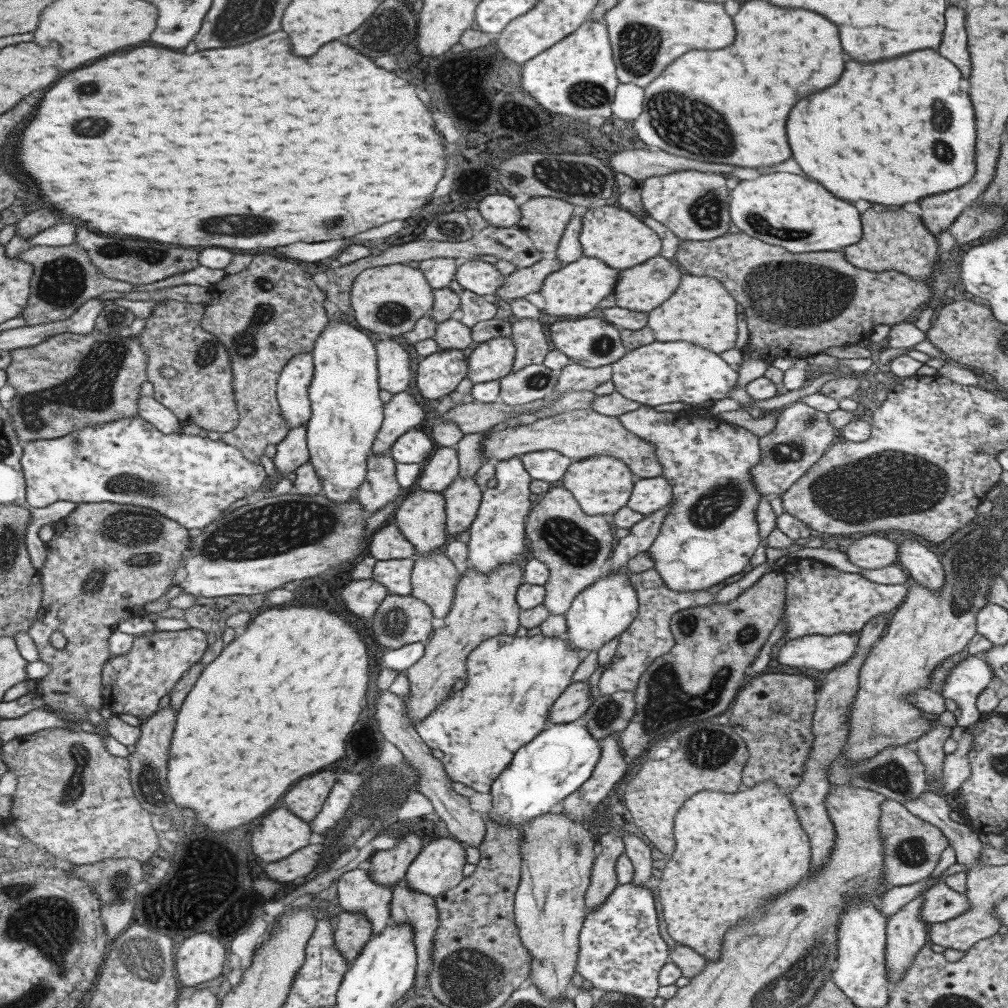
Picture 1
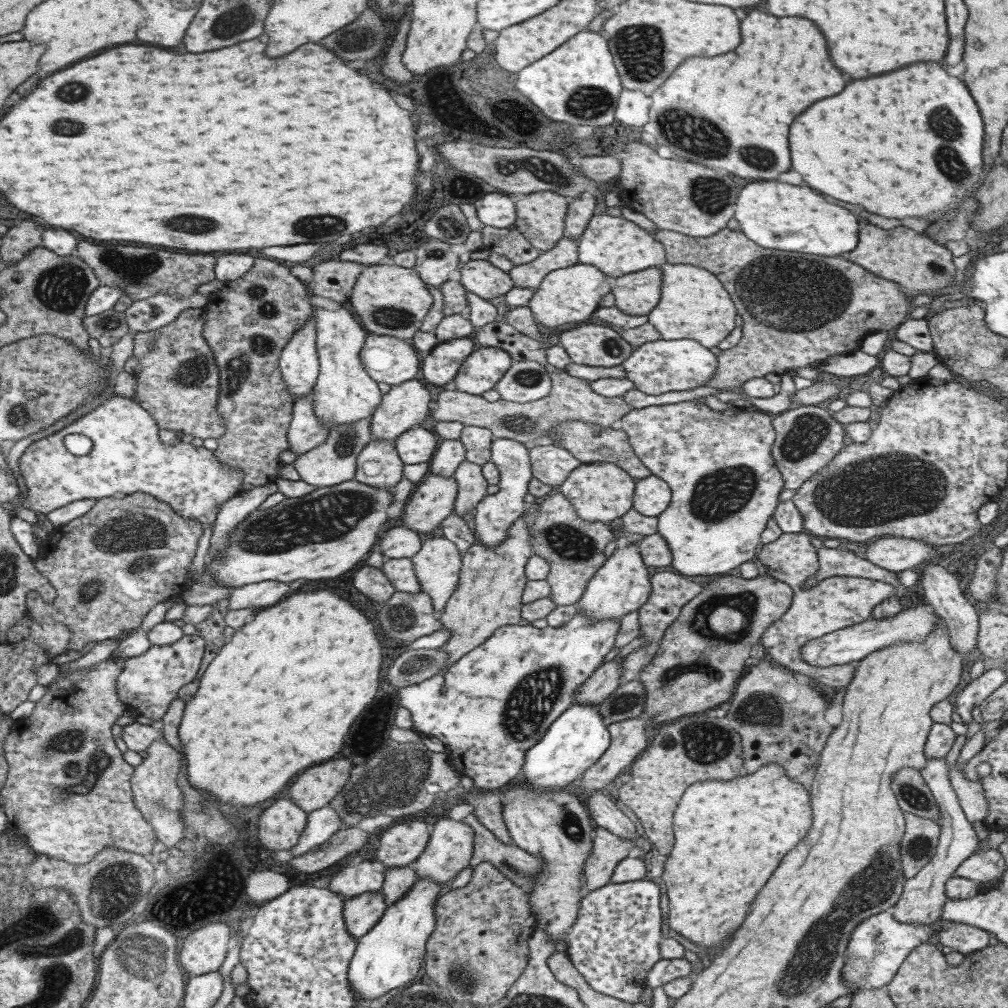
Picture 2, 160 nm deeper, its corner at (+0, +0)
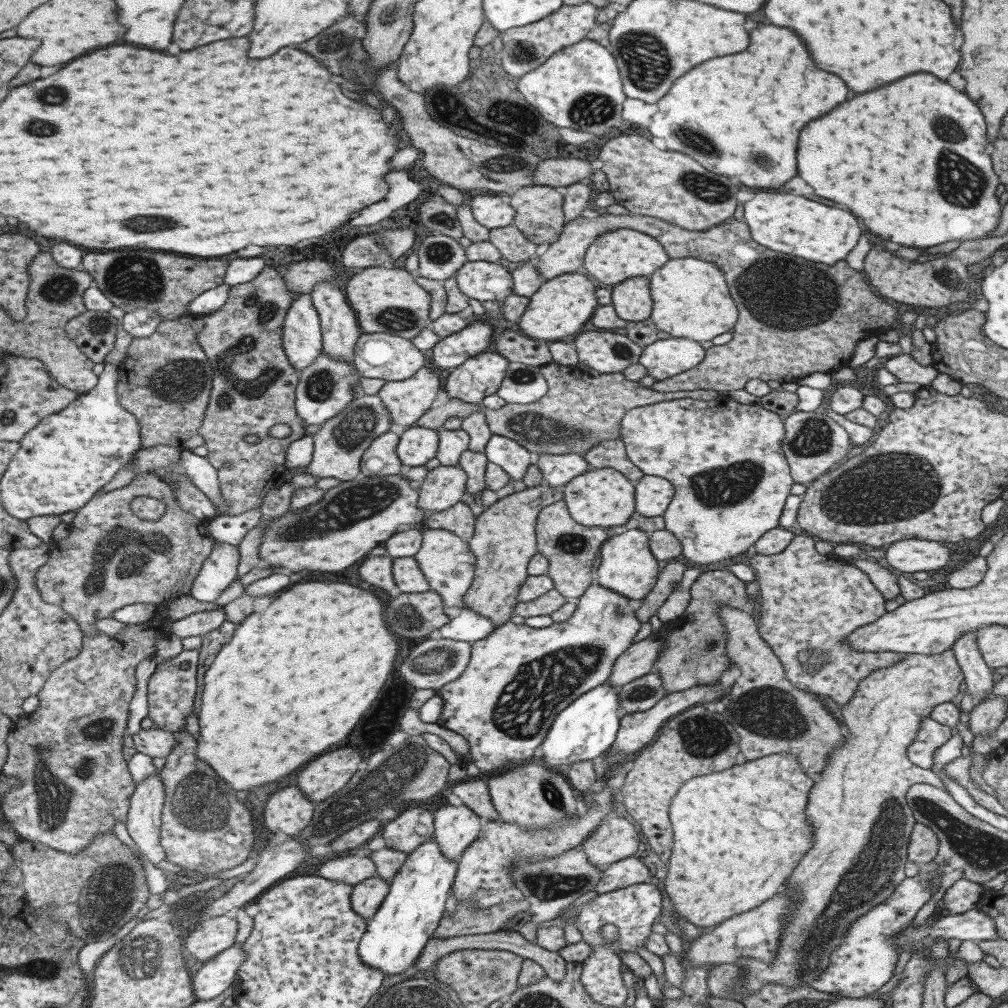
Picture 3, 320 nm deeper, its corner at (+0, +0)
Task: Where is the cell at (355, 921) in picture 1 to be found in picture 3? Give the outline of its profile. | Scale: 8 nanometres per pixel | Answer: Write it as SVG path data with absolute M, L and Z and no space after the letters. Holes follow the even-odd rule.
M377 874L352 886L350 901L353 912L361 915L366 921L369 920L375 914L387 891L388 884Z

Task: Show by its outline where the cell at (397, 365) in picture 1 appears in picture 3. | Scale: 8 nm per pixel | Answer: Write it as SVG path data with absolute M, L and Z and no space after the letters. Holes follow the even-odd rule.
M372 266L353 273L347 280L345 297L354 312L356 323L362 334L357 337L353 347L352 365L359 377L380 378L384 381L405 381L423 366L425 358L410 341L421 329L429 326L430 297L415 281L412 273L399 267Z

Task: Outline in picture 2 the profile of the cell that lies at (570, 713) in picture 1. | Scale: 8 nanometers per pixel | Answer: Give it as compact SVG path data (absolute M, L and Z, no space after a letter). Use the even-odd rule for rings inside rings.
M613 658L602 662L582 686L576 688L573 703L589 703L595 706L611 694L620 685L621 669L618 666L622 659Z

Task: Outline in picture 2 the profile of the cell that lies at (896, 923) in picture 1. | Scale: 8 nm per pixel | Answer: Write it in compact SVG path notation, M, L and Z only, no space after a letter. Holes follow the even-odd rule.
M929 758L929 761L925 760L925 767L919 771L937 803L940 812L940 833L934 855L917 871L917 874L903 883L897 902L889 910L897 922L912 925L930 925L937 922L946 901L944 893L946 880L954 876L954 870L973 853L979 841L958 805L957 797L948 779L948 770L945 758Z

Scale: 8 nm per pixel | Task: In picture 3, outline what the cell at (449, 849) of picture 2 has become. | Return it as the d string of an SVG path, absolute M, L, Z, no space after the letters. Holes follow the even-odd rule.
M449 803L440 806L432 812L432 823L434 826L432 837L440 846L442 855L455 862L467 846L477 838L479 832L479 817L463 803L460 806L449 805Z

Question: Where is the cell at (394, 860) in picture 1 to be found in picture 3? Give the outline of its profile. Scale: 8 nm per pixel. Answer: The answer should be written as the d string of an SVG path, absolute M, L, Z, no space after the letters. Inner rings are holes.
M407 807L382 827L378 843L405 854L430 839L434 831L432 813L423 807Z

